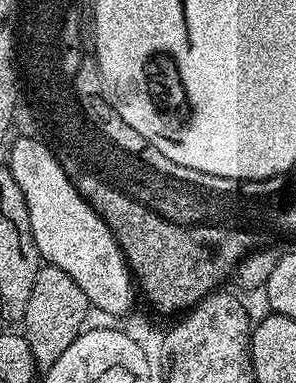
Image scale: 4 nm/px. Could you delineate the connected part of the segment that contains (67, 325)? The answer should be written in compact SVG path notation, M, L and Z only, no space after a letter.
M45 264L35 274L35 286L31 286L31 298L27 298L27 306L23 313L25 328L23 335L27 346L31 346L31 354L35 354L38 365L48 366L53 364L75 342L86 327L85 315L91 312L91 305L87 294L71 282L63 270Z

